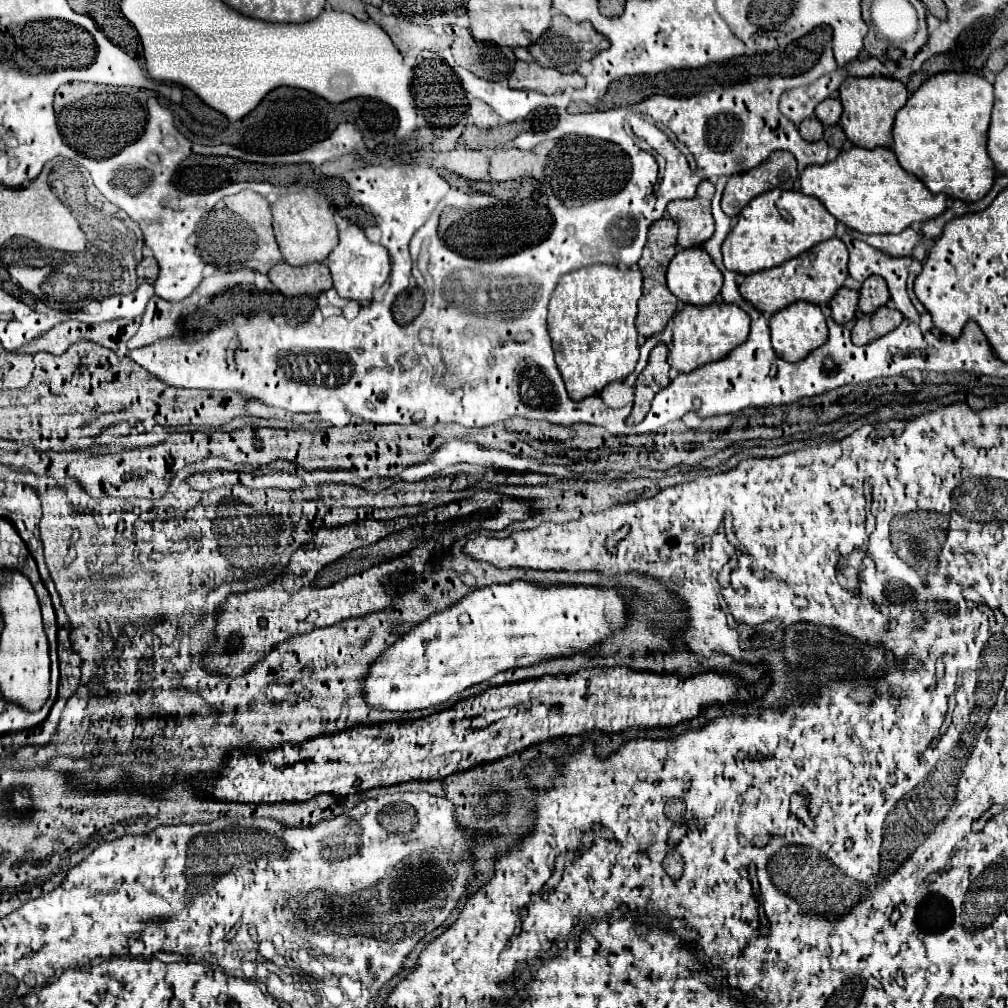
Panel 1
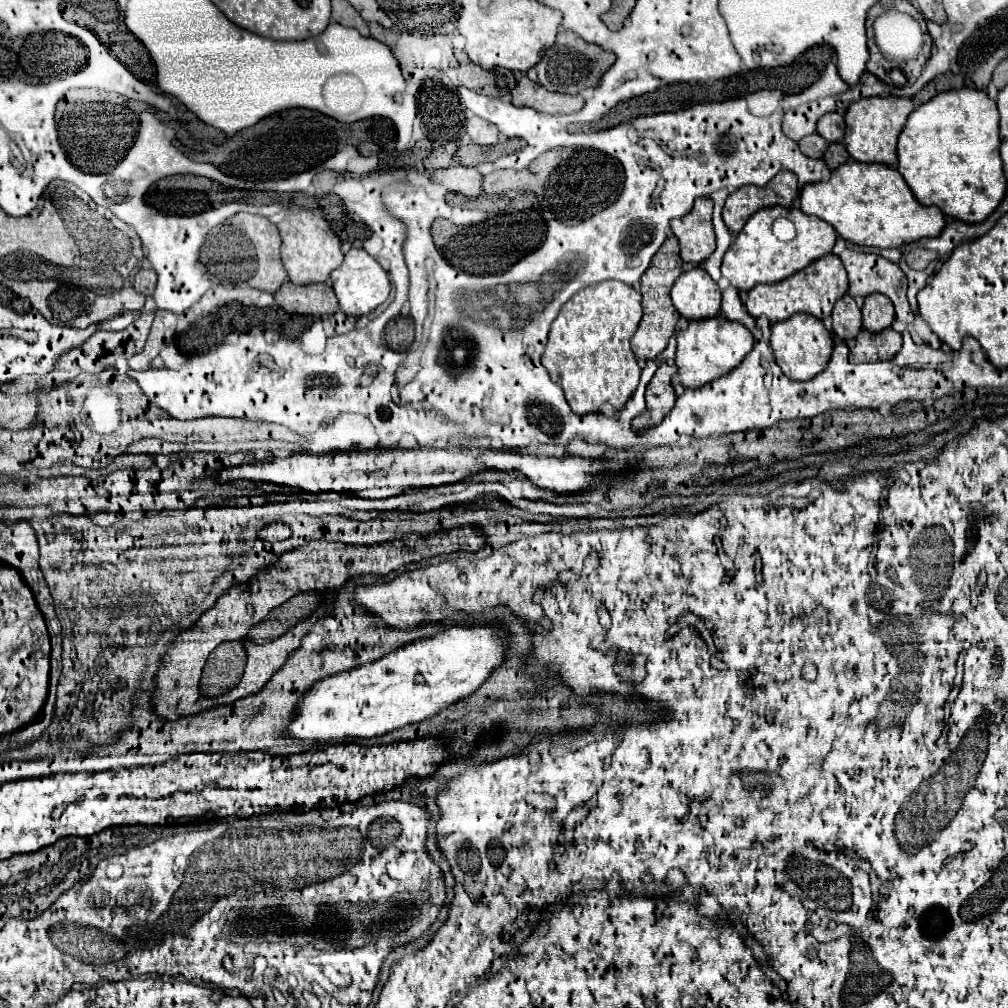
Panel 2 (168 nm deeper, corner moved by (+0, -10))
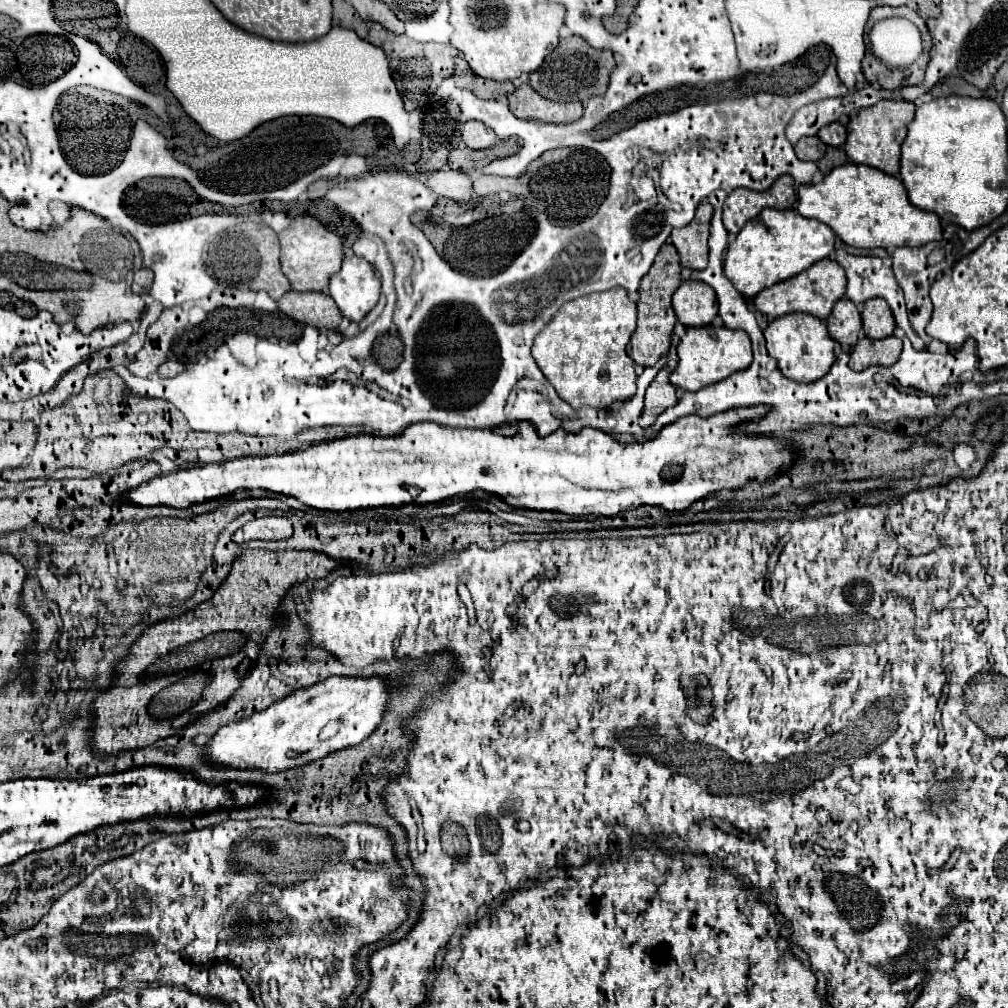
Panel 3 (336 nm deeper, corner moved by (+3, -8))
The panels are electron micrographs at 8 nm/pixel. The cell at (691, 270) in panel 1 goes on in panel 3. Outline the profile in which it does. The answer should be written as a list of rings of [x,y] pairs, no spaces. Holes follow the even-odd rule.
[[[687,280],[673,294],[673,310],[685,328],[709,326],[717,316],[715,292],[703,282]]]

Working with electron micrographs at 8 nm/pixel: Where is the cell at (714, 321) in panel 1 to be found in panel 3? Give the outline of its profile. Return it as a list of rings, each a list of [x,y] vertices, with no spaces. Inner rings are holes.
[[[725,326],[689,328],[677,348],[677,354],[679,354],[679,364],[677,364],[675,372],[671,374],[671,384],[679,386],[687,392],[697,392],[705,386],[717,384],[719,380],[729,378],[733,372],[749,368],[753,362],[749,336],[741,330],[729,330]]]

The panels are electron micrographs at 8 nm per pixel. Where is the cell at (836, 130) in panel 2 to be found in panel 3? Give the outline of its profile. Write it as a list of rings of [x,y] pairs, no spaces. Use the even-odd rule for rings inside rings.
[[[833,122],[833,124],[829,124],[829,126],[825,126],[825,128],[819,130],[819,138],[821,138],[827,146],[839,148],[839,146],[843,146],[845,140],[847,140],[847,130],[845,130],[843,124]]]

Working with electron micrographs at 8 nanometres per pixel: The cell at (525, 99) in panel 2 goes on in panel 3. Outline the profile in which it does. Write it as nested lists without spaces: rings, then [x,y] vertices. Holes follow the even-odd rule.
[[[529,84],[517,88],[509,98],[509,108],[517,118],[539,122],[573,122],[581,116],[581,102],[553,102],[539,96]]]

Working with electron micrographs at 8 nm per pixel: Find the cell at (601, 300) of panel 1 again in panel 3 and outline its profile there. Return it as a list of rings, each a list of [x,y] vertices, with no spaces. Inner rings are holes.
[[[611,288],[601,294],[581,296],[573,302],[563,304],[559,312],[553,316],[553,320],[537,334],[533,344],[533,358],[539,370],[549,380],[549,384],[559,394],[559,398],[563,398],[573,408],[581,406],[609,408],[613,402],[629,400],[635,394],[635,380],[637,380],[635,362],[625,352],[629,338],[635,332],[635,326],[637,326],[637,308],[623,288]]]

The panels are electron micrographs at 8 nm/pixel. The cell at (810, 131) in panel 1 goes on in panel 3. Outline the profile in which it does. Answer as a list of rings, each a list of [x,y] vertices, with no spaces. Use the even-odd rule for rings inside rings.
[[[813,136],[813,138],[801,138],[795,144],[795,154],[801,160],[813,160],[813,162],[817,162],[817,160],[823,158],[825,150],[827,150],[827,146],[817,136]]]

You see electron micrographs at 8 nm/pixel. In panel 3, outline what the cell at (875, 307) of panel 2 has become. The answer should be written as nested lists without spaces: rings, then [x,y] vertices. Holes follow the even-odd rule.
[[[873,298],[873,300],[865,302],[863,330],[865,330],[865,336],[871,340],[883,340],[893,334],[895,318],[885,300]]]

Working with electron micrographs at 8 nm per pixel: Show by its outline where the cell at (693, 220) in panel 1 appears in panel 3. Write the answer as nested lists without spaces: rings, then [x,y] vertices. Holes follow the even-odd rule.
[[[701,202],[695,218],[685,228],[675,228],[671,232],[671,242],[681,256],[681,266],[691,270],[701,270],[707,266],[707,238],[713,208],[709,202]]]

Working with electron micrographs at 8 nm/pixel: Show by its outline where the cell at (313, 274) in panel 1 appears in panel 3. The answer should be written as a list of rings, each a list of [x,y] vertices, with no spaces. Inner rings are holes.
[[[287,292],[279,302],[279,310],[289,318],[315,326],[317,330],[335,330],[343,314],[333,298],[323,292]]]

